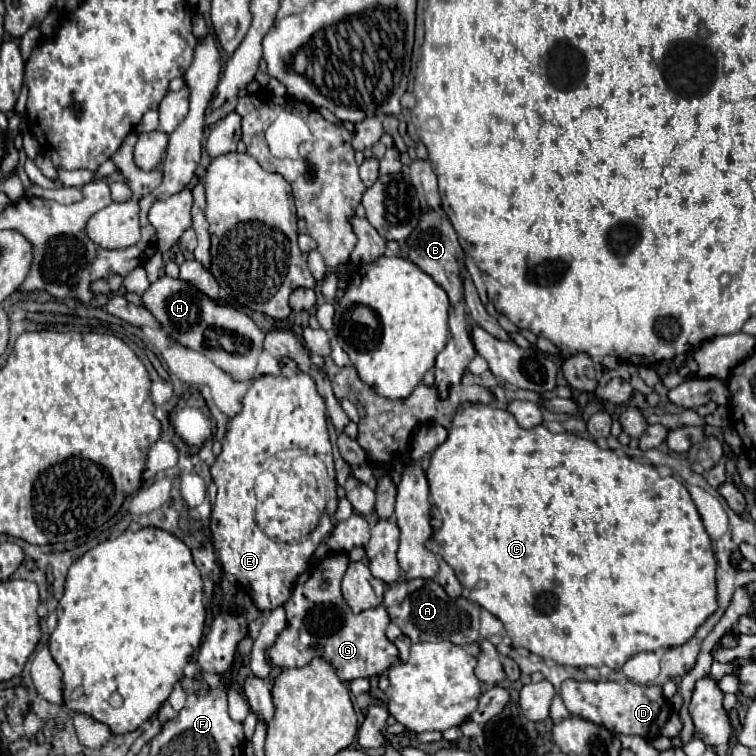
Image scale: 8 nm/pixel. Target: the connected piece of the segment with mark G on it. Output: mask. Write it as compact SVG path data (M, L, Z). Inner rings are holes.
M330 553L320 565L310 573L310 579L300 585L302 601L286 609L288 625L278 635L276 643L268 649L268 657L278 667L304 667L314 657L326 659L342 681L352 681L358 677L372 677L384 673L392 663L398 661L398 649L386 639L386 627L390 623L384 607L368 609L358 615L350 611L340 593L342 575L348 569L348 557L344 553ZM312 643L320 643L318 651L310 651Z

